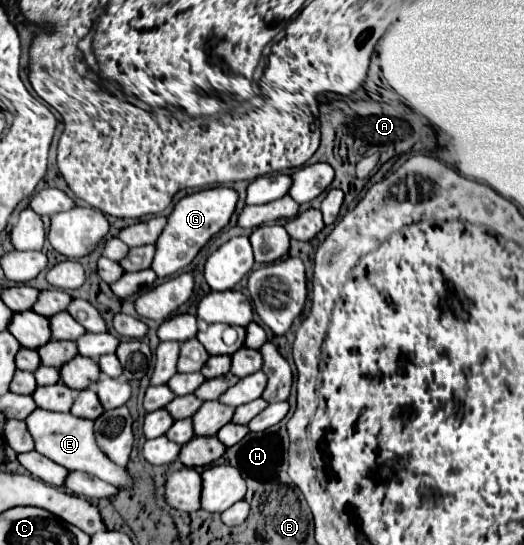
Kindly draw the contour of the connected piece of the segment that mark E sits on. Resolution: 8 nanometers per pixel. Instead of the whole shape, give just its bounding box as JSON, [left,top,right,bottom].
[24,409,130,487]

